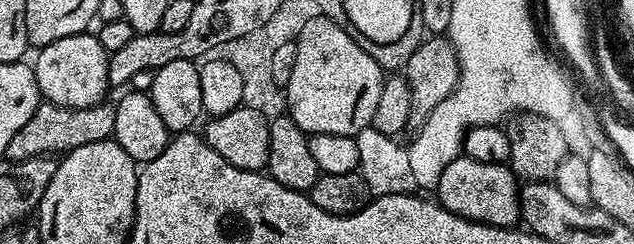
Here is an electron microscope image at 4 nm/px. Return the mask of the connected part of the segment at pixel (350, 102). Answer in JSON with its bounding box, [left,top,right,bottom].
[286,16,385,136]

